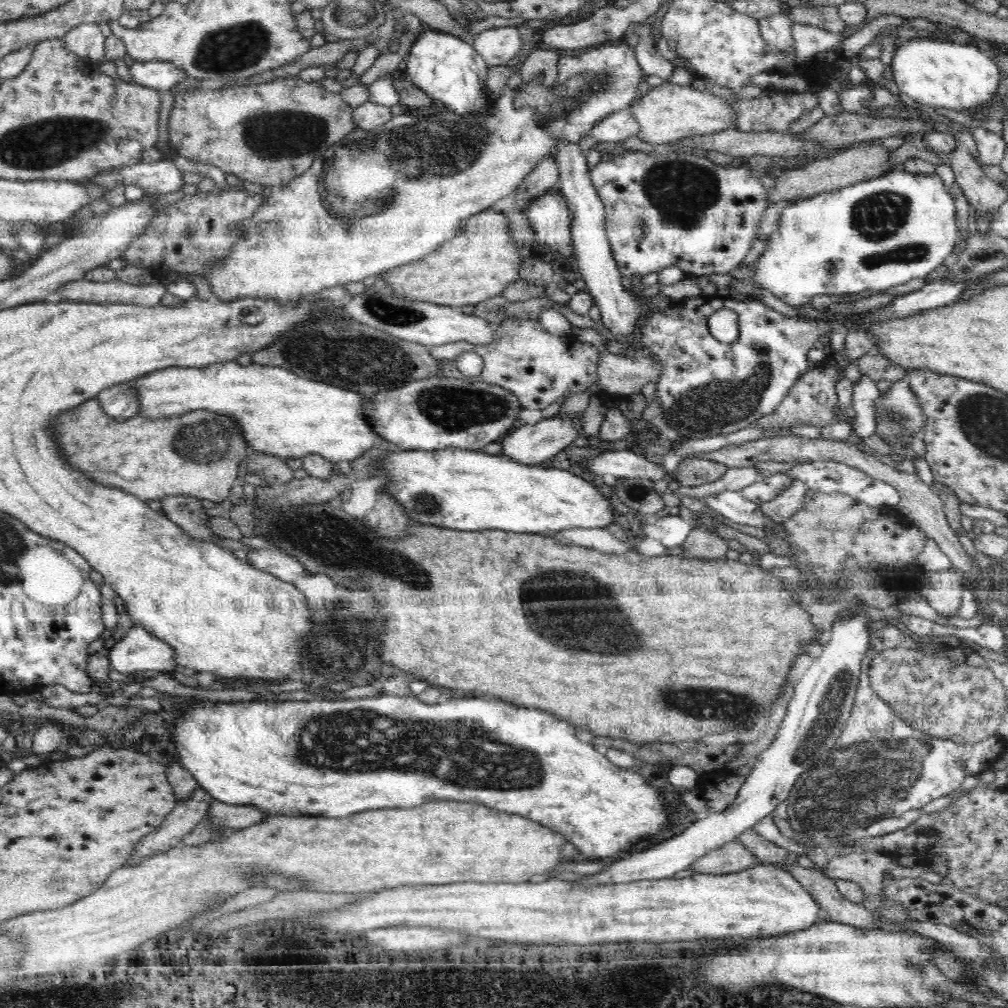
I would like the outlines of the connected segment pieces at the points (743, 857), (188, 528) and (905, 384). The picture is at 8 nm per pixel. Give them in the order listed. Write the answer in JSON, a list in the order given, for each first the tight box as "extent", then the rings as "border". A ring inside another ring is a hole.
[{"extent":[689,841,760,875],"border":[[[732,841],[695,860],[689,868],[695,875],[726,875],[745,871],[756,864],[760,863],[744,845]]]},{"extent":[161,495,215,542],"border":[[[176,495],[161,501],[162,512],[192,538],[211,542],[215,534],[210,529],[210,516],[202,501],[192,495]]]},{"extent":[872,375,926,439],"border":[[[906,375],[892,382],[888,394],[877,398],[872,405],[875,406],[876,434],[880,439],[890,436],[910,438],[912,434],[920,434],[926,426],[925,415]]]}]

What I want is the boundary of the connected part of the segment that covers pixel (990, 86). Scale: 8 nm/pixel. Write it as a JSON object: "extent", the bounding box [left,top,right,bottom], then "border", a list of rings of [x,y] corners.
{"extent":[887,36,1000,109],"border":[[[916,36],[906,42],[902,42],[894,50],[892,62],[887,70],[891,70],[891,77],[896,82],[900,92],[910,96],[920,104],[926,104],[926,109],[931,108],[978,108],[986,106],[998,90],[1000,84],[1000,70],[994,64],[989,51],[969,44],[957,44],[953,41],[945,41],[930,36]]]}

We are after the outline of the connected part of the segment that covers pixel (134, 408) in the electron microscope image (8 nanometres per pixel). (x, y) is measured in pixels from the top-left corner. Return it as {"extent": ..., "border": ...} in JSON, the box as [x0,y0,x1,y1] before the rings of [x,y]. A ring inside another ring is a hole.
{"extent":[95,383,139,422],"border":[[[121,383],[104,389],[95,397],[104,415],[116,422],[129,421],[139,414],[139,402],[132,395],[128,383]]]}

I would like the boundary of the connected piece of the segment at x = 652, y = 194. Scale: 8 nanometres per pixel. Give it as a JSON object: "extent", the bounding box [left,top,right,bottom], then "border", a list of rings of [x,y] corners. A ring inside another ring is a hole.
{"extent":[590,150,769,278],"border":[[[626,150],[618,156],[602,158],[590,171],[591,181],[598,191],[605,208],[605,233],[607,234],[614,260],[617,262],[622,278],[643,277],[645,274],[658,273],[658,270],[668,266],[678,266],[686,275],[704,276],[708,274],[726,274],[740,265],[742,259],[748,254],[748,250],[756,241],[757,226],[761,221],[762,213],[769,208],[767,202],[767,188],[760,183],[760,176],[754,173],[748,166],[738,168],[732,166],[720,166],[703,155],[687,153],[682,150],[669,154],[646,154],[638,150]]]}

